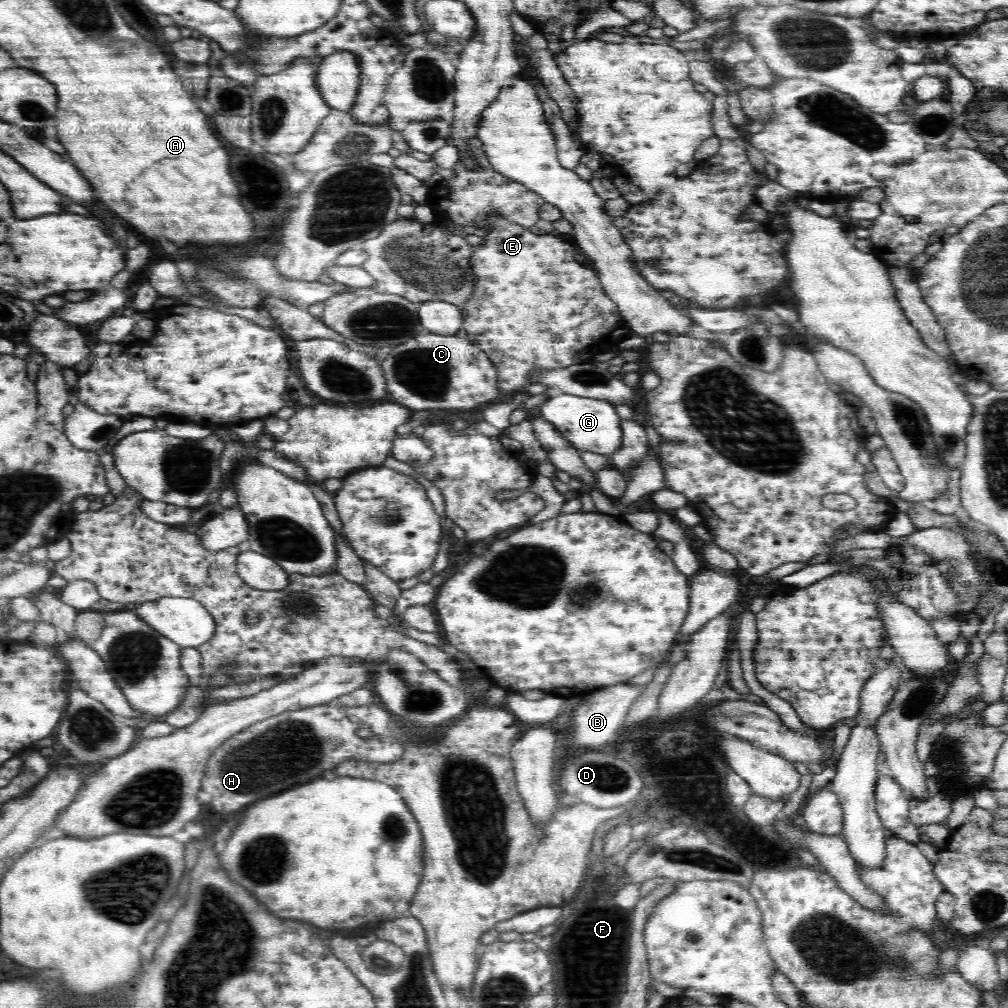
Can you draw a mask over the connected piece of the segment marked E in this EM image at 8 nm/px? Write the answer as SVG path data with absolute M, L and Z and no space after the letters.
M493 215L492 219L486 220L486 224L489 224L489 230L487 230L487 237L484 238L483 245L472 246L474 247L474 254L472 254L470 265L472 265L472 271L477 277L477 284L472 296L470 296L470 300L461 307L464 314L461 325L467 332L467 338L472 341L472 344L481 348L496 367L498 373L497 385L500 389L506 392L519 392L522 388L528 386L529 374L533 370L566 368L575 364L590 363L596 354L602 354L602 352L606 352L606 350L610 350L615 346L620 347L619 342L622 342L624 337L630 334L631 328L622 318L617 304L604 292L595 270L585 267L583 263L578 263L574 260L577 253L576 246L570 245L568 240L560 239L555 233L546 234L540 232L538 235L529 231L528 228L508 222L498 217L498 215Z

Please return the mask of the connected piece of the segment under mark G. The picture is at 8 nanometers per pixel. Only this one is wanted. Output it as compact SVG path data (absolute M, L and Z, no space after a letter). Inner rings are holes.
M562 394L549 396L541 404L544 419L556 427L556 430L580 452L596 452L610 456L622 444L622 420L616 413L616 406L606 400L584 398Z

